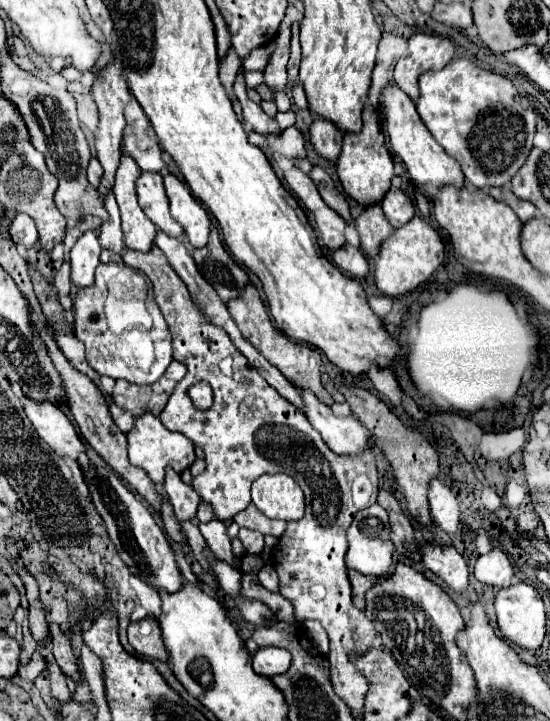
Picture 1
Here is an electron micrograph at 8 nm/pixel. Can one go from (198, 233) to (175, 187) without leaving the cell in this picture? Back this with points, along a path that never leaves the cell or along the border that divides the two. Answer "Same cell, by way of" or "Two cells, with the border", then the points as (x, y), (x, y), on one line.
Same cell, by way of (203, 224)

